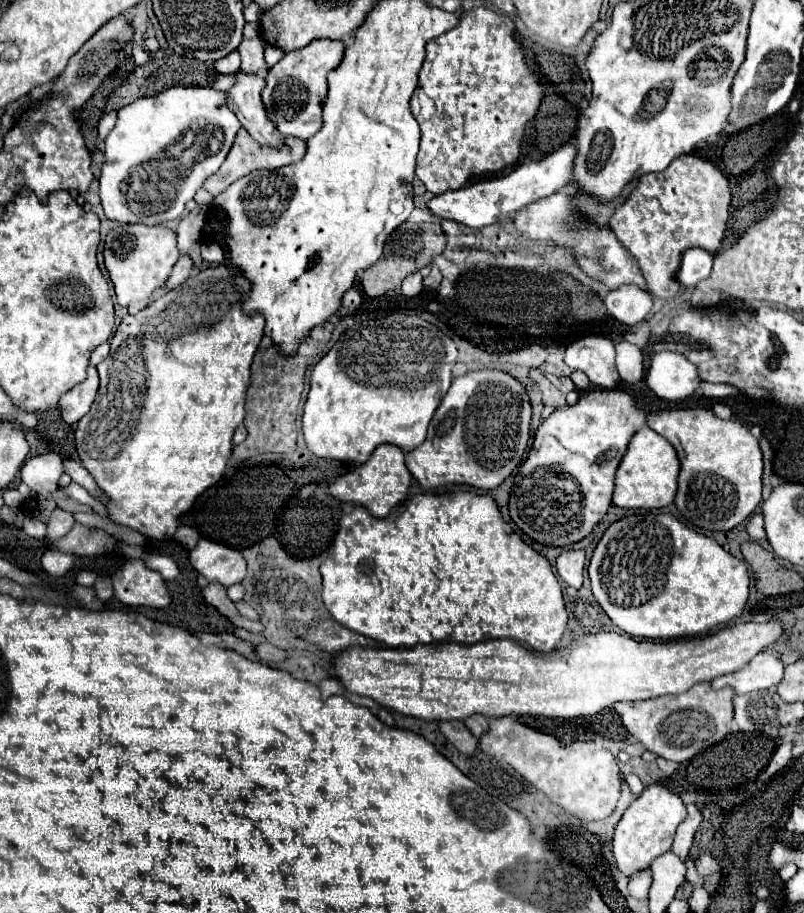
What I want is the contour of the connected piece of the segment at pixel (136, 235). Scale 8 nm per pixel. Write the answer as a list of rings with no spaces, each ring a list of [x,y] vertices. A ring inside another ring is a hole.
[[[116,225],[108,231],[104,241],[104,265],[108,269],[110,281],[114,283],[118,303],[122,307],[130,307],[132,303],[148,303],[154,293],[164,287],[166,279],[170,277],[172,267],[178,261],[178,247],[176,247],[176,233],[168,227],[156,225]]]

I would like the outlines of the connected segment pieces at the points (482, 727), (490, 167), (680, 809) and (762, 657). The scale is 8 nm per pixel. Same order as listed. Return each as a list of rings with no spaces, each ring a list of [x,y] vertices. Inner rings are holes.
[[[472,715],[464,721],[464,725],[468,727],[468,731],[474,735],[474,737],[480,737],[482,733],[486,733],[488,729],[488,719],[484,715]]]
[[[478,7],[462,13],[458,27],[428,41],[426,59],[420,69],[418,87],[410,99],[410,109],[422,129],[416,175],[430,193],[440,195],[440,191],[460,189],[472,175],[496,173],[502,167],[518,162],[526,123],[538,113],[544,99],[544,87],[528,69],[524,53],[514,39],[514,31],[516,25],[508,15]]]
[[[662,785],[646,787],[642,795],[624,811],[622,819],[614,829],[612,845],[618,869],[628,877],[648,869],[656,857],[670,851],[676,827],[682,823],[684,817],[686,817],[686,807],[676,793],[668,791]]]
[[[760,653],[744,669],[716,677],[710,683],[710,687],[712,689],[732,687],[736,691],[736,695],[744,695],[750,691],[776,687],[782,679],[782,673],[784,673],[784,665],[778,657],[772,657],[768,653]]]

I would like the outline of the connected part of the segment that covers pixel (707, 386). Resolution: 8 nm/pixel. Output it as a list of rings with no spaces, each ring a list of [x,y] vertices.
[[[702,383],[702,393],[710,399],[718,399],[718,397],[732,397],[732,395],[738,395],[740,391],[732,385],[726,385],[726,383]]]

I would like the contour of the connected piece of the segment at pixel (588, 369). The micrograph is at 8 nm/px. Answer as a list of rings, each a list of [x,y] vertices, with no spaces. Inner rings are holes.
[[[584,337],[566,349],[566,365],[584,371],[594,385],[614,389],[620,381],[616,369],[616,347],[606,337]]]

